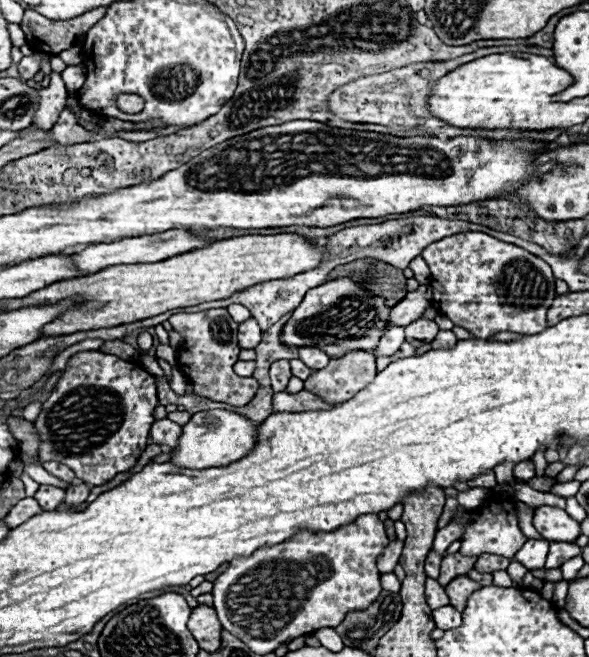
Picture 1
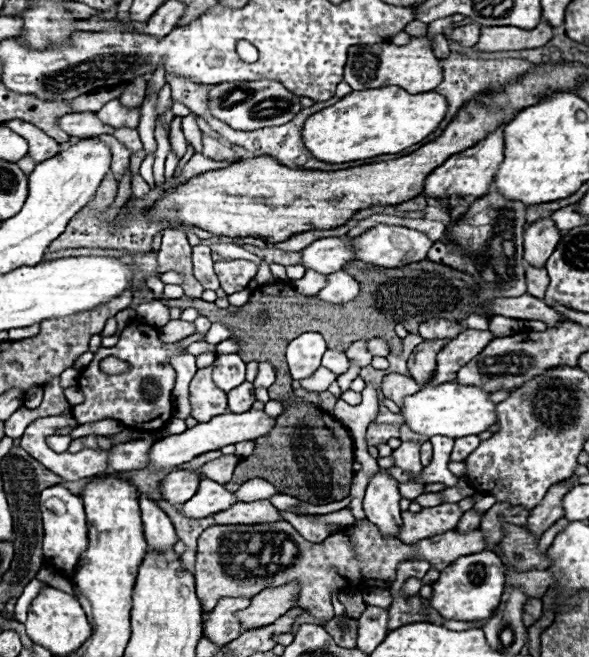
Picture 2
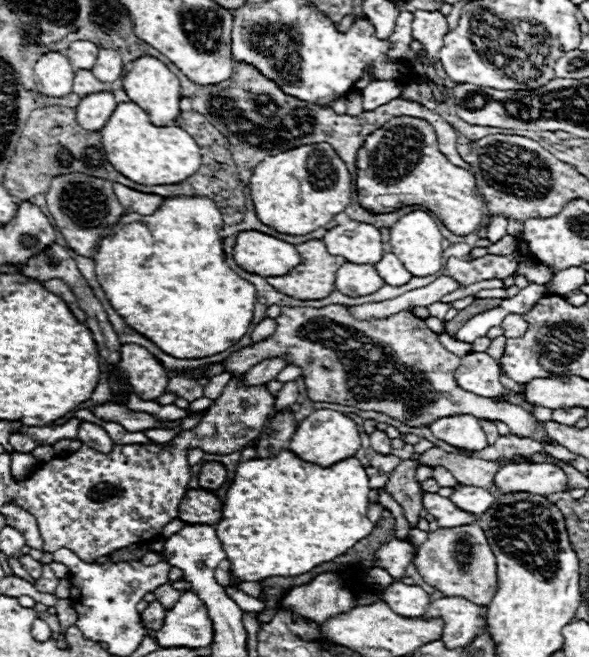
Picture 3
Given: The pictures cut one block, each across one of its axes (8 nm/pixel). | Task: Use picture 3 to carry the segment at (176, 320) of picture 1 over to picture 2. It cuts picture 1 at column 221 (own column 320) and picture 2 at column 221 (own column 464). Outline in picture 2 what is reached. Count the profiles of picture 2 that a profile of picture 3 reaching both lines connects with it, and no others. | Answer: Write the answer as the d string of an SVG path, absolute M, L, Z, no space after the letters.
M212 366L198 370L190 382L190 404L192 418L198 422L208 422L216 414L224 414L228 410L226 392L216 388L212 382Z

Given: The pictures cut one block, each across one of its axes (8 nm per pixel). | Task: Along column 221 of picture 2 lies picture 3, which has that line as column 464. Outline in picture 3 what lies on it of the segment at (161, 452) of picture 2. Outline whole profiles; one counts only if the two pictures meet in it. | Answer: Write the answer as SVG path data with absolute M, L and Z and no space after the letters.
M460 414L460 416L448 416L440 418L430 426L432 434L456 448L466 448L466 450L482 450L488 446L486 434L480 428L480 420L470 416L470 414Z

